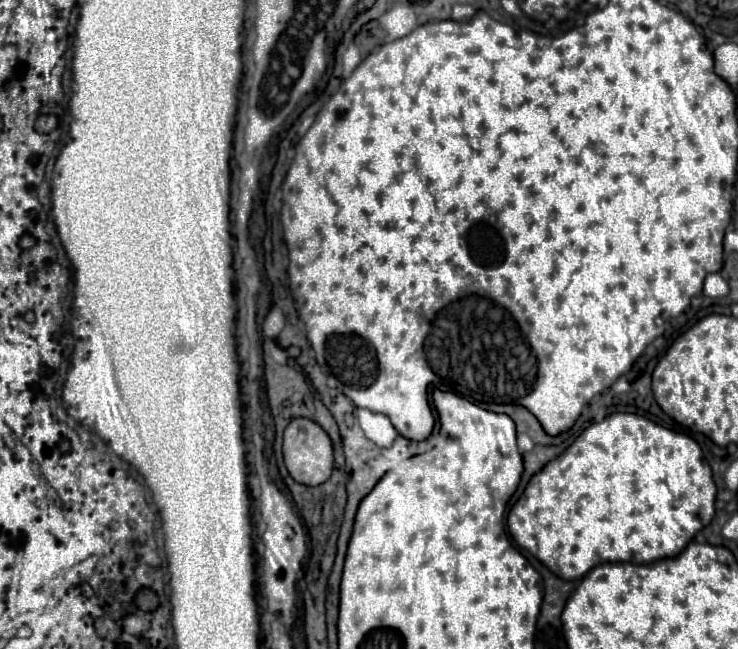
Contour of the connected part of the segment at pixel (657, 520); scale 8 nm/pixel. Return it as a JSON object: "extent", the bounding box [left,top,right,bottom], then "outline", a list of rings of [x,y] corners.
{"extent":[510,413,716,579],"outline":[[[614,413],[590,425],[558,459],[536,473],[510,509],[512,539],[536,555],[554,575],[578,579],[604,563],[654,563],[676,557],[714,517],[716,485],[700,445],[688,435],[664,429],[640,415]]]}

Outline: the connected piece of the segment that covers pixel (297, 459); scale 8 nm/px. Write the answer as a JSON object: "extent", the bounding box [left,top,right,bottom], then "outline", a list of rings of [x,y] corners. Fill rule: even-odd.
{"extent":[284,417,334,485],"outline":[[[306,417],[294,419],[284,431],[284,463],[294,481],[298,481],[302,485],[324,483],[330,477],[332,465],[334,465],[332,441],[330,441],[328,433],[312,419],[306,419]]]}

